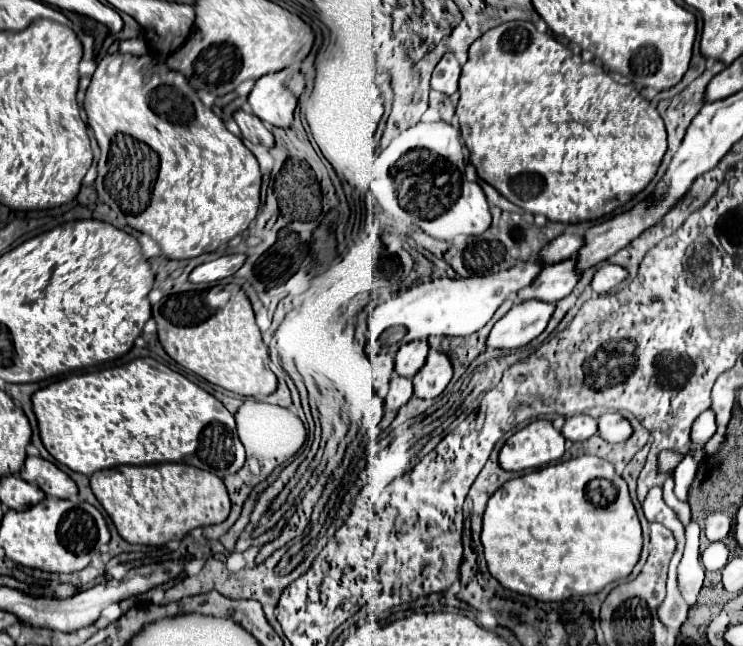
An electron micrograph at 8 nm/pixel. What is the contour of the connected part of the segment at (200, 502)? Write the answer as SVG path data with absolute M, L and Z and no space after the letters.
M185 463L103 469L91 475L91 489L113 519L119 535L133 545L161 547L167 541L181 541L195 527L223 523L231 509L223 481L209 471Z

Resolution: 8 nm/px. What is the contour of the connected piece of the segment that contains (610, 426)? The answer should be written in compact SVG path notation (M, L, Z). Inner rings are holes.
M605 413L599 417L599 435L609 443L619 443L631 435L629 421L619 413Z

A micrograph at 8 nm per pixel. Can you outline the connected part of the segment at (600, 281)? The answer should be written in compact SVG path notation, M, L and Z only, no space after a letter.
M605 263L593 277L593 291L595 293L609 293L615 285L619 285L623 279L627 277L627 269L621 265L613 265L613 263Z

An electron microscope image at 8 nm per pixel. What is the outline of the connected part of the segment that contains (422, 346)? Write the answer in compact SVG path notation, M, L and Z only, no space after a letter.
M421 339L405 343L403 347L399 347L399 351L395 355L395 371L397 371L397 375L411 379L423 367L427 351L429 351L429 343L421 341Z

